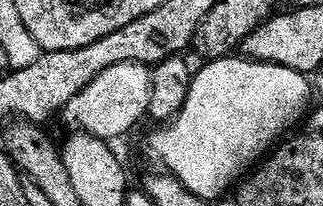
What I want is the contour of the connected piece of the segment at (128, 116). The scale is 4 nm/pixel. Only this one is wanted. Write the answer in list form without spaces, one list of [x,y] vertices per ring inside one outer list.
[[[124,63],[111,65],[79,97],[75,97],[65,107],[63,119],[74,123],[74,128],[80,129],[84,134],[94,135],[97,139],[114,141],[120,135],[125,135],[137,122],[149,114],[149,102],[153,89],[153,77],[150,68],[143,63]]]

